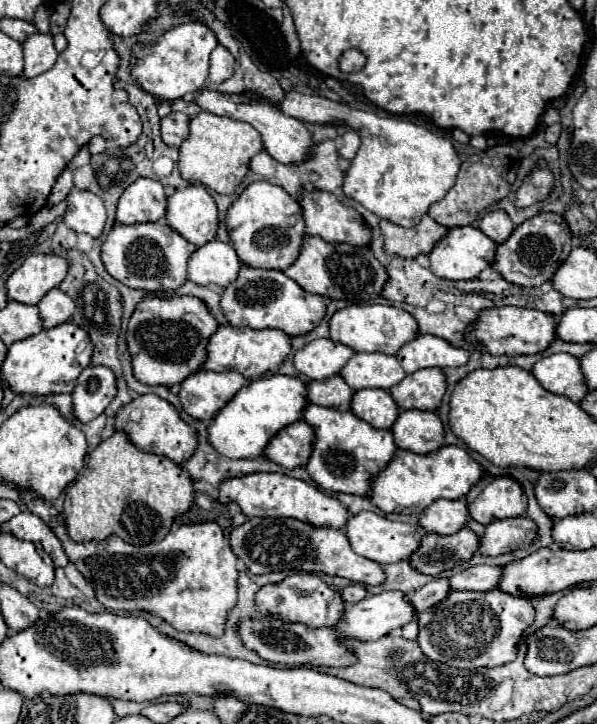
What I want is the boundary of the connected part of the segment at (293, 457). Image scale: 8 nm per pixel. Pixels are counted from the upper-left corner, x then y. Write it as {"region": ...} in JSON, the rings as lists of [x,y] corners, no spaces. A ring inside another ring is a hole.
{"region":[[[296,421],[284,429],[280,429],[266,445],[264,455],[274,463],[294,469],[308,463],[314,443],[314,431],[304,421]]]}

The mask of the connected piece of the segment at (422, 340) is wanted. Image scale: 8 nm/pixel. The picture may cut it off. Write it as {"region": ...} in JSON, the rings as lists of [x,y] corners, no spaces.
{"region":[[[416,335],[396,355],[406,373],[414,373],[422,367],[458,367],[468,361],[468,353],[454,349],[444,339],[434,335]]]}

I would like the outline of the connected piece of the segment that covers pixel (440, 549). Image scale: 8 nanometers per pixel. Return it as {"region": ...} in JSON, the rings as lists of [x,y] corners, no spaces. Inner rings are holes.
{"region":[[[466,527],[446,537],[430,533],[420,539],[420,547],[410,555],[408,563],[420,573],[438,575],[444,569],[454,569],[468,561],[476,553],[478,545],[478,535]]]}

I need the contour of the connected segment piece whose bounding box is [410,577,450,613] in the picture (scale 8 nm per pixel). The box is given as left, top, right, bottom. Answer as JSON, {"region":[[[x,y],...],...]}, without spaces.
{"region":[[[432,579],[428,585],[420,587],[418,591],[414,591],[410,595],[410,601],[414,605],[414,609],[420,613],[424,609],[430,609],[434,607],[436,603],[440,603],[446,595],[450,593],[450,587],[448,587],[448,579]]]}

